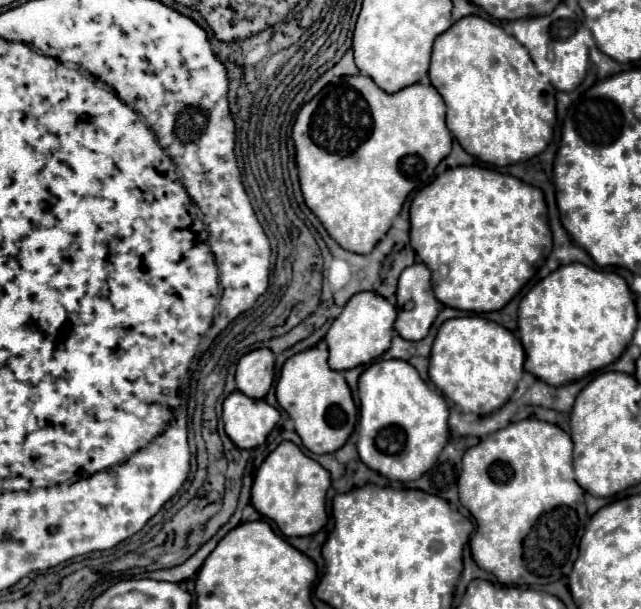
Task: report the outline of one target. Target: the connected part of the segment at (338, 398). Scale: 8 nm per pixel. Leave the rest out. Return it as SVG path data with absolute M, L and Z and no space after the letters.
M314 346L286 360L282 366L276 398L294 422L296 434L302 438L302 444L314 454L336 452L344 446L356 424L356 406L350 394L350 388L342 372L334 372L328 366L328 350Z

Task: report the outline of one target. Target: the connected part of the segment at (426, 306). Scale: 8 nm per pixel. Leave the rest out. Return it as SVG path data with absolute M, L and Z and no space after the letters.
M424 264L408 266L398 280L396 332L404 340L422 340L430 332L442 304L436 300L430 270Z

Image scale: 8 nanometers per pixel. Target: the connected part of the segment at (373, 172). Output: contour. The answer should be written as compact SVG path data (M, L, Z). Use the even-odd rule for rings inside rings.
M364 74L344 76L340 82L328 84L318 96L302 106L292 128L302 194L306 206L344 250L370 254L390 230L408 194L430 182L434 168L452 148L452 134L446 128L444 118L444 100L430 84L418 82L396 94L386 94Z

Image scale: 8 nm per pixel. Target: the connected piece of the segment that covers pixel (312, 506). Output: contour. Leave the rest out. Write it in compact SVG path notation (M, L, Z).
M282 442L258 468L252 486L252 506L266 518L274 520L284 536L312 536L320 532L328 520L326 492L330 474L296 444Z

